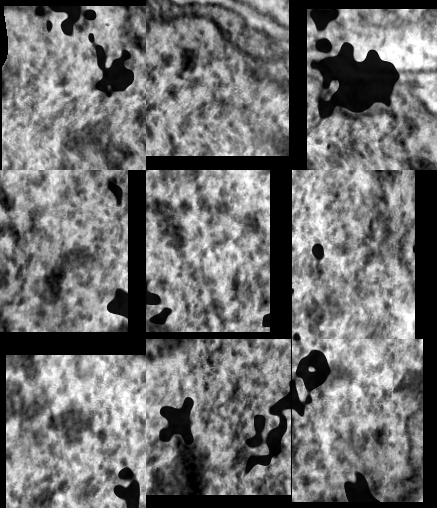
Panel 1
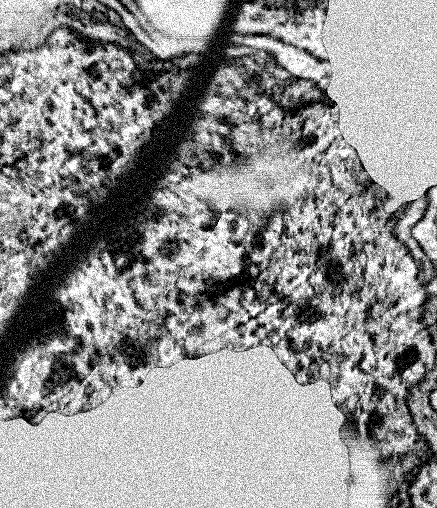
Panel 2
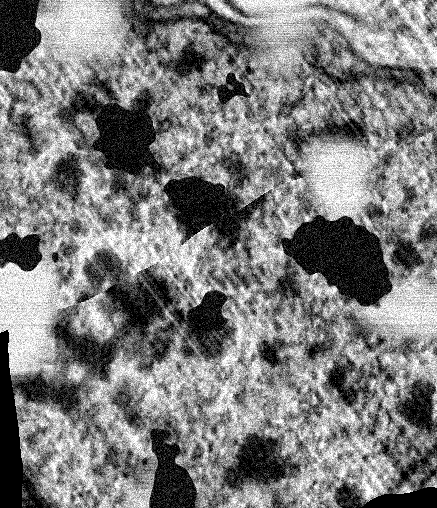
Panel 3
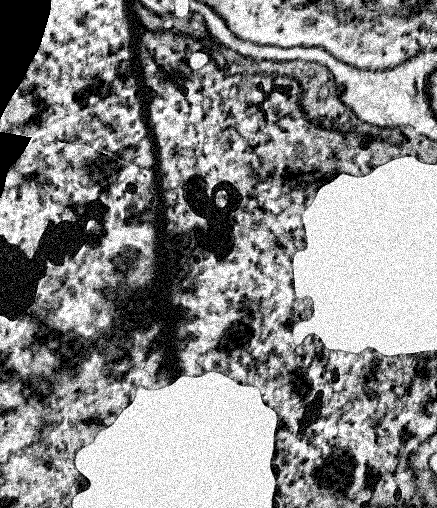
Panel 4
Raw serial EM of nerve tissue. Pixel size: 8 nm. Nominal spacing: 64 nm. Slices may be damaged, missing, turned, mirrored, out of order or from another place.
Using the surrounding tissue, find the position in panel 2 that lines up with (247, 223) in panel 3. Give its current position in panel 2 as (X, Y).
(141, 245)

